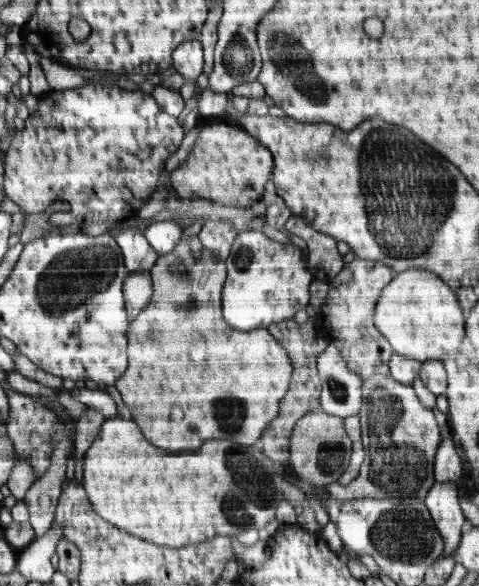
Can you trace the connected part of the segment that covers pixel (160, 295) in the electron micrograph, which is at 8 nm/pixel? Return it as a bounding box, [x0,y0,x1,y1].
[114,234,294,449]

